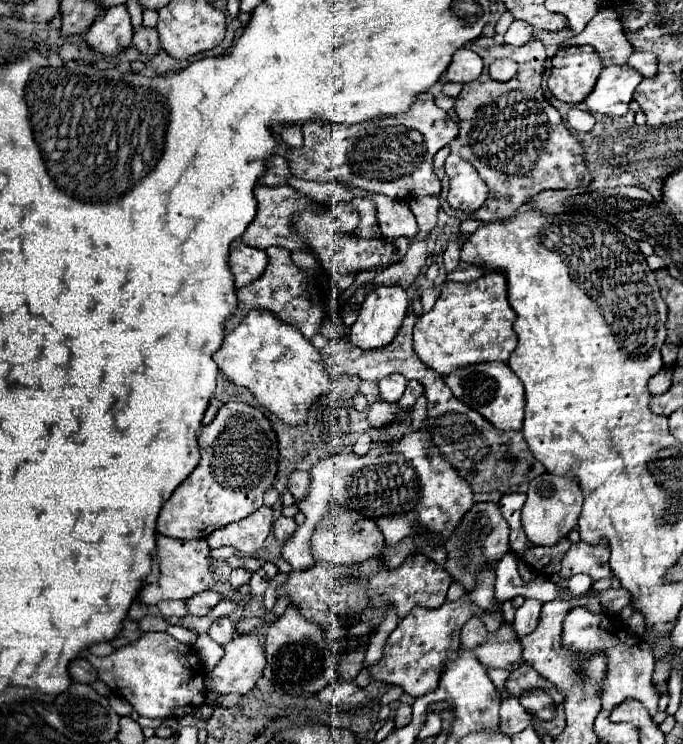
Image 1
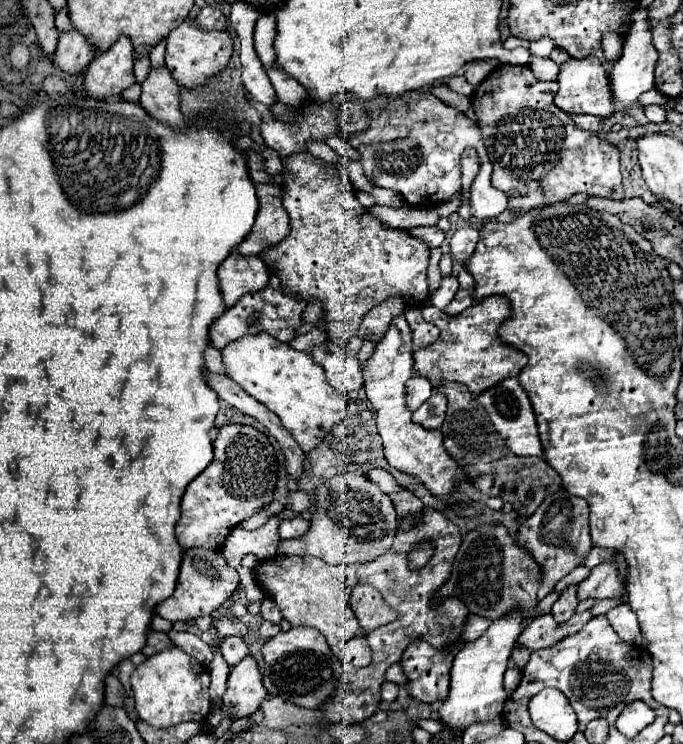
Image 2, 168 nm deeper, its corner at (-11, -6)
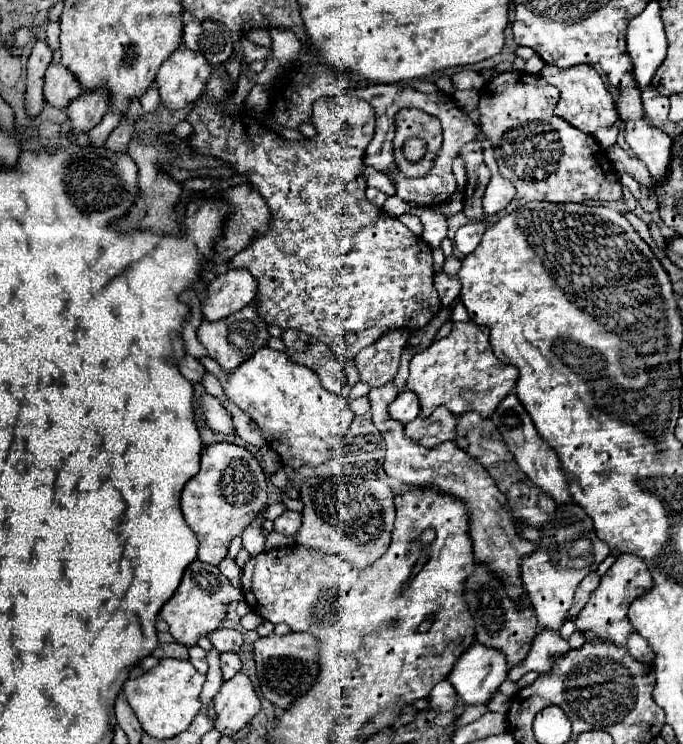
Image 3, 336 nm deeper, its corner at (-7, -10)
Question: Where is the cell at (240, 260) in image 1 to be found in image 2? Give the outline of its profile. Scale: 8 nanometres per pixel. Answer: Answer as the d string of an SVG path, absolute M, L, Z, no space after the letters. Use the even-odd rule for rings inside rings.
M235 250L219 266L221 296L225 308L231 308L247 292L259 292L269 282L269 270L259 256L241 256Z

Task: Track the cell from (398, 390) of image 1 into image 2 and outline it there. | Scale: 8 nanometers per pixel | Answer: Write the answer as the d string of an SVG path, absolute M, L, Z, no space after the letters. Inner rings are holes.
M413 376L411 382L407 382L407 406L411 412L415 412L423 402L429 400L431 396L431 382L427 382L427 378L419 378Z

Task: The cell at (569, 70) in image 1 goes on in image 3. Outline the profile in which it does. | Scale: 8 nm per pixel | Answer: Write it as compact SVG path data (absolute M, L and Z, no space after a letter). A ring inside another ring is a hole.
M579 64L579 66L571 66L567 70L559 70L557 66L547 66L541 70L541 76L559 88L561 98L555 106L555 114L561 116L563 120L567 120L571 126L593 134L597 128L601 126L613 126L619 120L619 112L615 106L615 100L611 96L611 92L607 90L603 78L599 76L599 72L593 66L587 64Z

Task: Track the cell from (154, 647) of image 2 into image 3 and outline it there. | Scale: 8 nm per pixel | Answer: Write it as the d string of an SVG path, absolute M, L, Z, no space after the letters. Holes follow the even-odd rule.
M171 642L171 644L159 644L153 650L155 658L179 658L179 660L187 660L187 648L179 642Z

